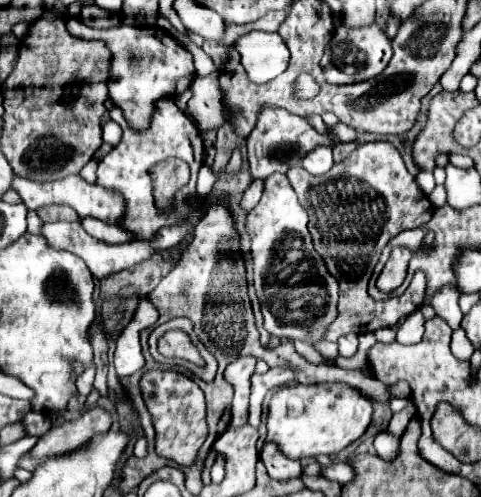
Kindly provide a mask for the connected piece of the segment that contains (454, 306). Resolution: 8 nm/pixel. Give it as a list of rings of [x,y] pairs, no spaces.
[[[442,285],[430,299],[430,307],[436,309],[436,315],[442,317],[450,325],[450,329],[458,329],[462,321],[458,299],[460,299],[460,291],[454,285]]]

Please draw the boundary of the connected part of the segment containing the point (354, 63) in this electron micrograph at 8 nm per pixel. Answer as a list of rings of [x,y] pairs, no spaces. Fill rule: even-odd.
[[[338,21],[330,45],[326,45],[320,65],[324,69],[328,83],[346,85],[378,77],[378,73],[382,73],[382,69],[388,65],[390,55],[392,55],[392,43],[388,41],[386,33],[382,33],[382,27],[378,23],[372,23],[370,27],[350,29],[342,21]]]

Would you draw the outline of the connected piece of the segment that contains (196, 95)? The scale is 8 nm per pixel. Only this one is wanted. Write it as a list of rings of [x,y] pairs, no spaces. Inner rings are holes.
[[[218,71],[206,77],[196,75],[190,85],[192,97],[186,103],[186,115],[192,117],[200,131],[220,129],[226,121],[222,115],[222,91],[218,85],[218,77]]]

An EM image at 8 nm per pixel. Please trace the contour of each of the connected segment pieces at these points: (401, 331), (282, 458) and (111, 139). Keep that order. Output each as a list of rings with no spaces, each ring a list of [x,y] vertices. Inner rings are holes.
[[[416,311],[410,317],[406,317],[404,323],[398,325],[396,341],[402,345],[414,345],[422,339],[422,333],[424,333],[424,317],[420,311]]]
[[[264,443],[260,457],[268,469],[268,475],[276,481],[286,481],[292,477],[300,477],[302,475],[302,465],[298,459],[290,459],[288,455],[284,455],[278,445],[274,443]]]
[[[112,119],[106,121],[104,127],[102,127],[102,141],[108,143],[108,145],[112,145],[112,147],[116,147],[116,145],[120,143],[120,137],[122,137],[122,129],[120,129],[120,125],[114,123]]]

